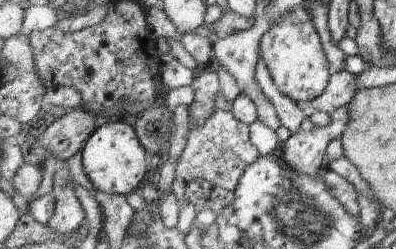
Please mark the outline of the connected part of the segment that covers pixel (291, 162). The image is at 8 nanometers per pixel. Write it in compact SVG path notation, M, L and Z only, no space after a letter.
M349 104L333 112L328 127L317 127L312 132L300 130L285 141L281 158L296 175L310 177L316 175L322 166L324 154L327 154L328 142L334 138L341 138L341 134L345 131L349 121L348 109Z

